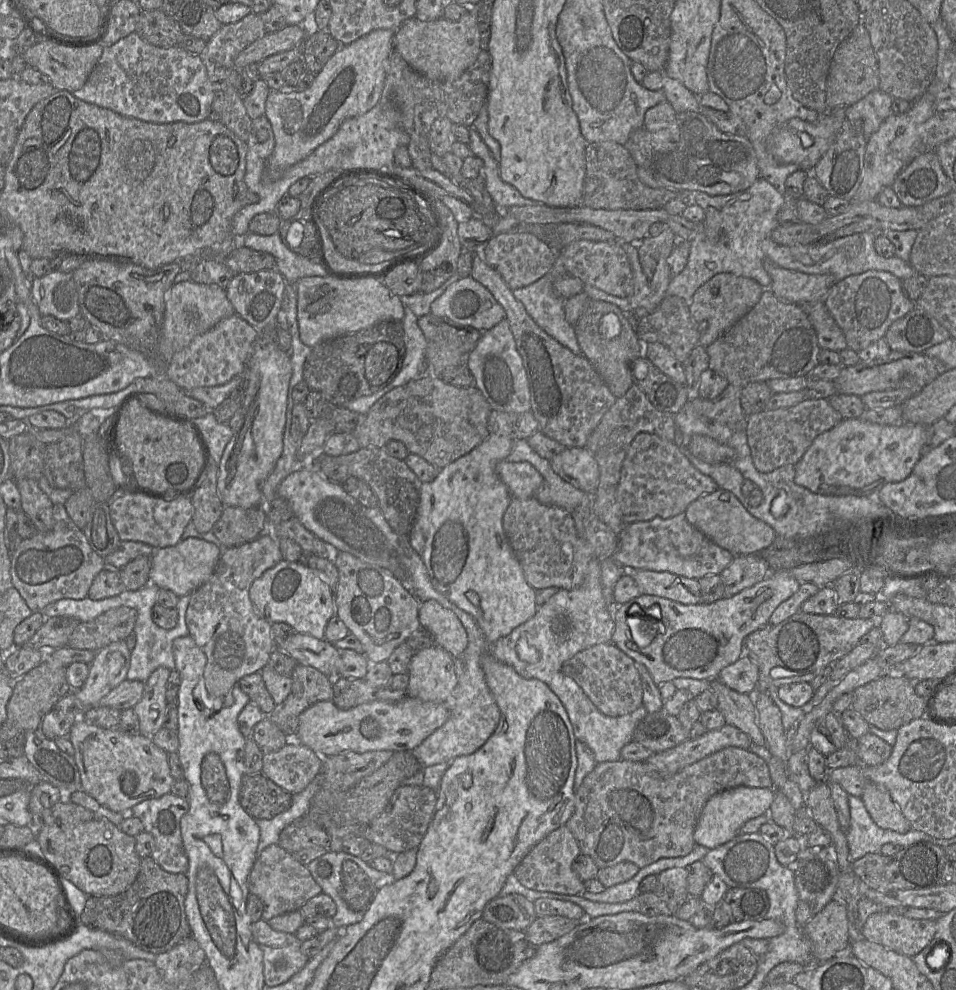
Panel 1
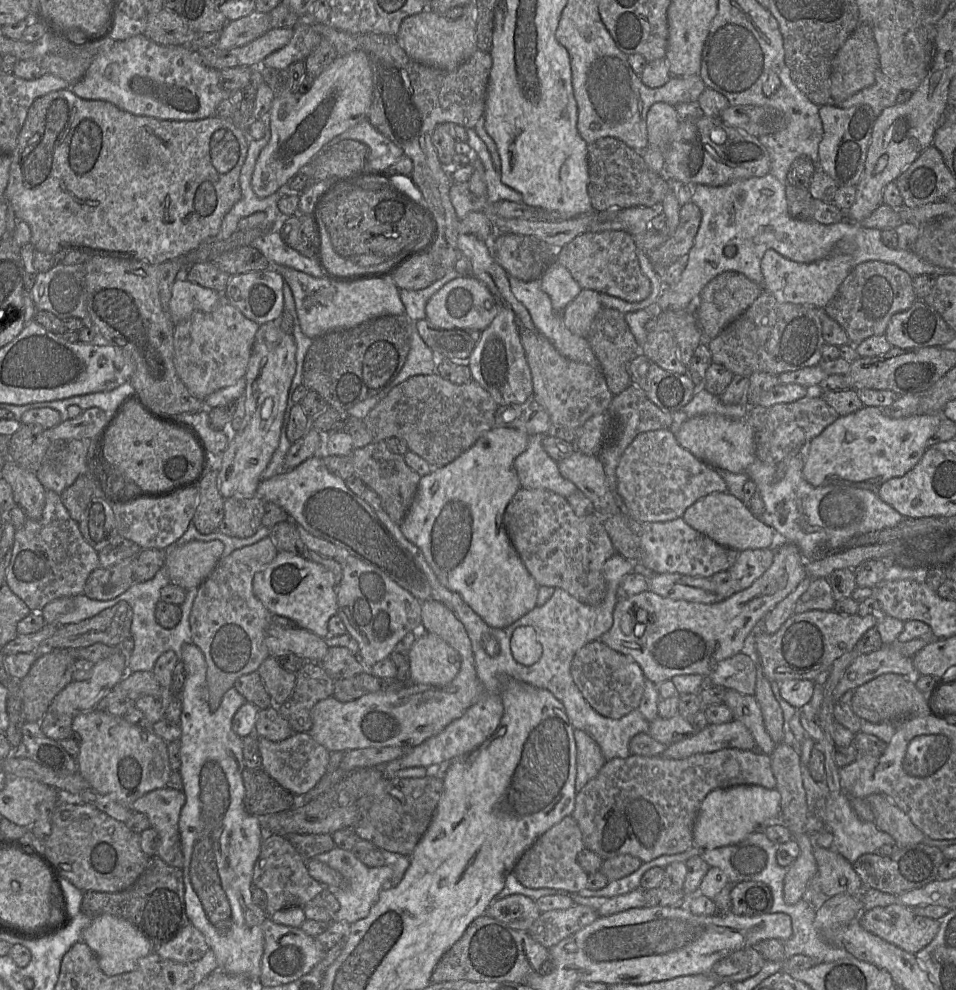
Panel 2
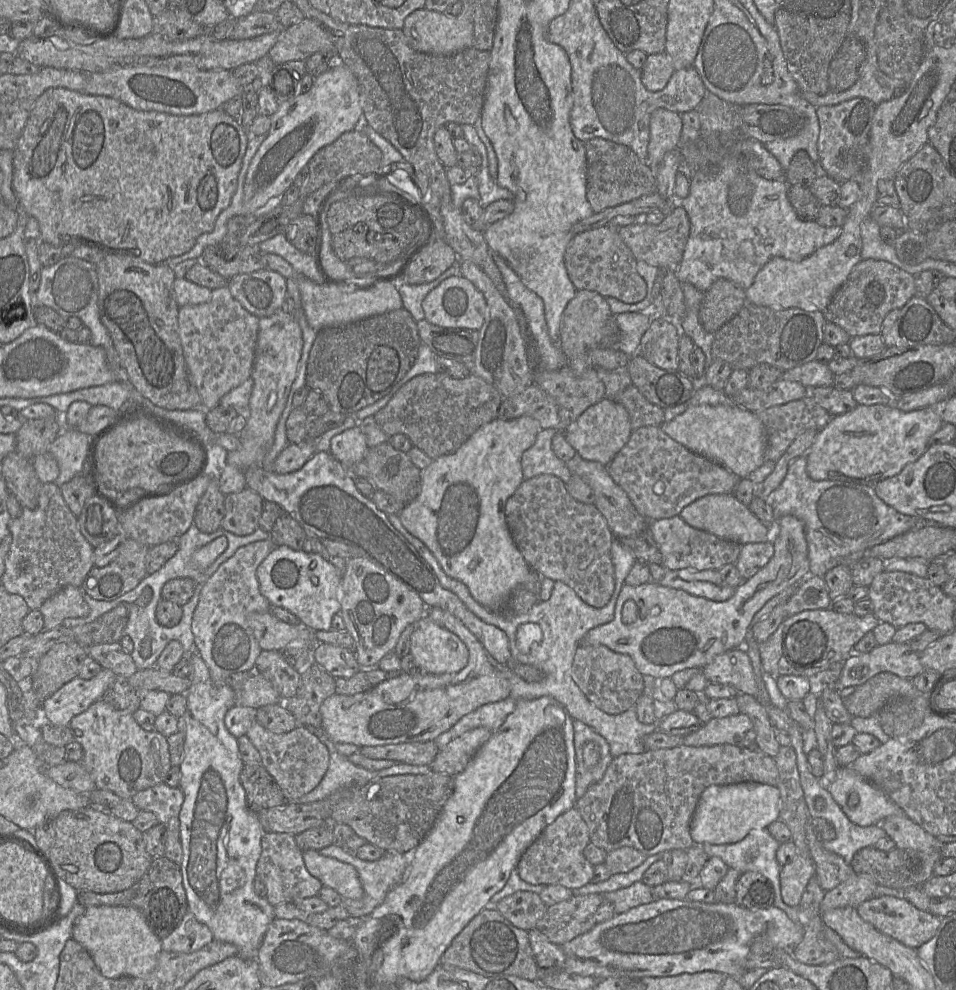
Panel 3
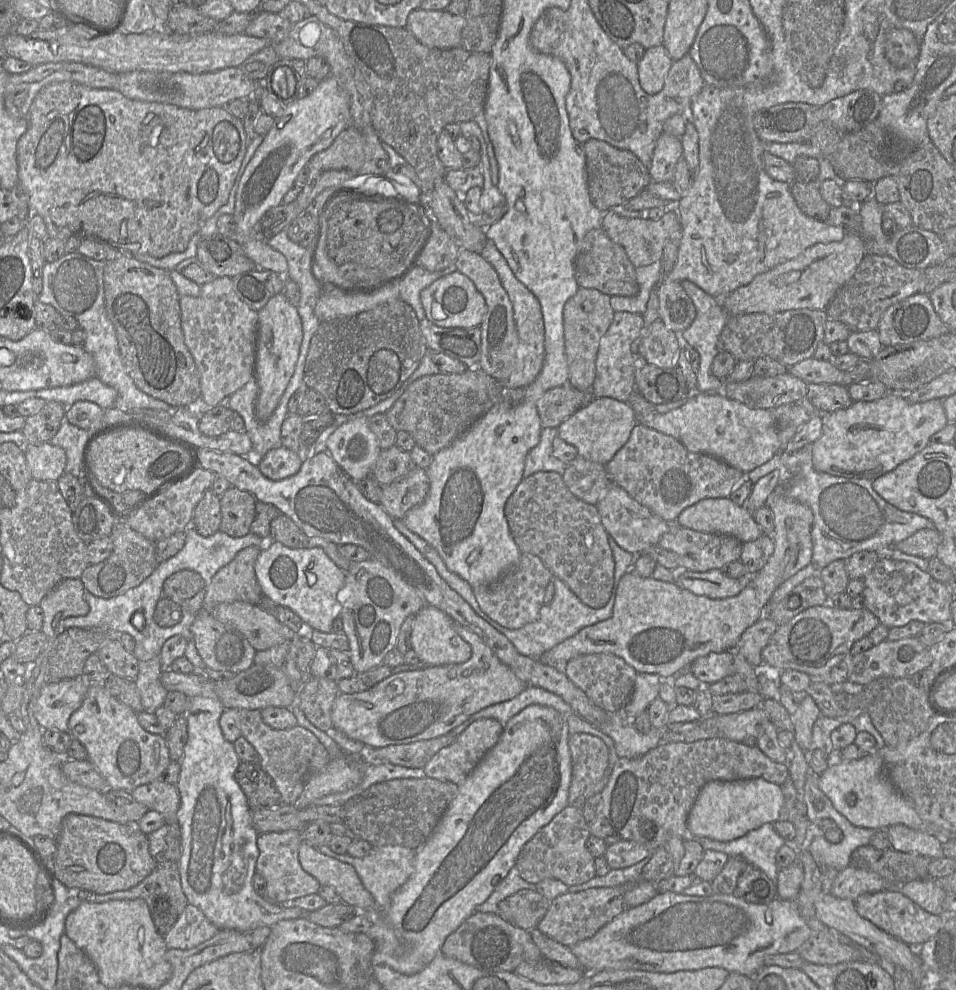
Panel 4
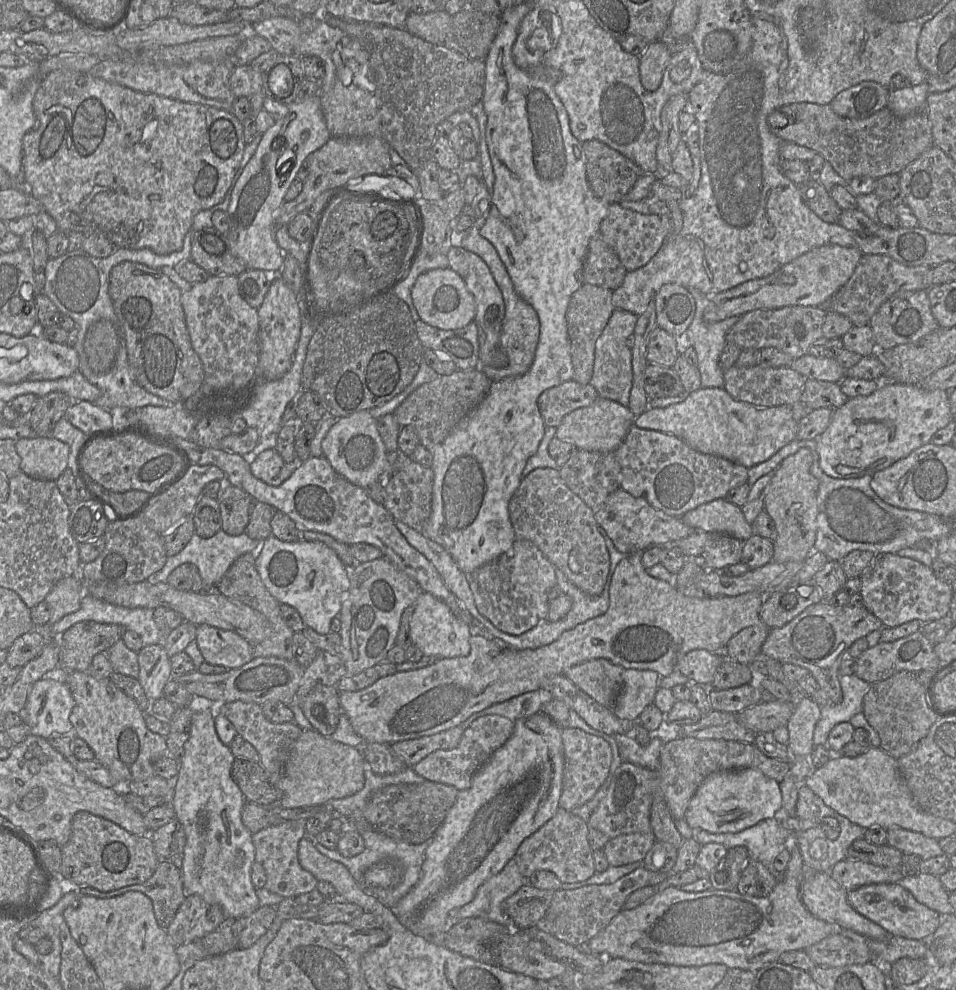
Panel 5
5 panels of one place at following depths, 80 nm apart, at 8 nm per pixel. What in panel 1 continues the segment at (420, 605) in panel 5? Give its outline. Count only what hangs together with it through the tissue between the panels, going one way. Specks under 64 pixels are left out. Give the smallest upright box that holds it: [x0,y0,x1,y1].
[407,645,458,702]

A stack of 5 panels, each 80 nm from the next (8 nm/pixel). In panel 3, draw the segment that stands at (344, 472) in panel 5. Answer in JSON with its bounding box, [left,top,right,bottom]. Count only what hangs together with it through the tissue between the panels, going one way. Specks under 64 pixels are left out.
[329,426,368,467]

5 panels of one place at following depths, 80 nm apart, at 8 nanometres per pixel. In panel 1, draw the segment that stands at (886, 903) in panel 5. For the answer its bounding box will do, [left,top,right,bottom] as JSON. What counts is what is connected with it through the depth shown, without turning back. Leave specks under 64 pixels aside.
[862,909,935,957]

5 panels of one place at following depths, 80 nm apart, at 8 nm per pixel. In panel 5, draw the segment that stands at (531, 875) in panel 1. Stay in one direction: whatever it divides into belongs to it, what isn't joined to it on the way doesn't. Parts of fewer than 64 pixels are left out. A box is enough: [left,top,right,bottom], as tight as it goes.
[515,808,596,883]

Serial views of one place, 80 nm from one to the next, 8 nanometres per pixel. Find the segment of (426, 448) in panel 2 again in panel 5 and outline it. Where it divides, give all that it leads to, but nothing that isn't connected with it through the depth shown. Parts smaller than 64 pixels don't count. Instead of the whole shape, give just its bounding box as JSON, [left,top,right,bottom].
[394,370,492,450]

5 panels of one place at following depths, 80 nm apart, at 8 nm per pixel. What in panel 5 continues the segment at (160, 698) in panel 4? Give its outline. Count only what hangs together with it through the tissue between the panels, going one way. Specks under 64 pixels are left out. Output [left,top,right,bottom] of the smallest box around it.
[138,644,172,701]

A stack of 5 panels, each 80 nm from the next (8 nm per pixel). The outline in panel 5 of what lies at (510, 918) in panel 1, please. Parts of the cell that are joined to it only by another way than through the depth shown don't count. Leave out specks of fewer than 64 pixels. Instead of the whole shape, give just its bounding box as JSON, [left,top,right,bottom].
[504,884,554,929]

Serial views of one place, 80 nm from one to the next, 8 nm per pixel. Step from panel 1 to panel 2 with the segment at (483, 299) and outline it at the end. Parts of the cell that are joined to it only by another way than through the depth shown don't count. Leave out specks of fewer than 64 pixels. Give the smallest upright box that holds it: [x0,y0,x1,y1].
[426,275,500,331]

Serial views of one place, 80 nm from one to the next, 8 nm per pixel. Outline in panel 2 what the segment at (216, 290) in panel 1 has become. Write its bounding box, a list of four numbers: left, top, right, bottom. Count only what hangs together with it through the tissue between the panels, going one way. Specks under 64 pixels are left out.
[169,280,222,325]

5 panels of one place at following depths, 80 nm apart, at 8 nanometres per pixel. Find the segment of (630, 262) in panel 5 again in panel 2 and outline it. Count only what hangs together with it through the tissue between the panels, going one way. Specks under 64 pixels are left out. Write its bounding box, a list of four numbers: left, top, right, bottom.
[634,202,701,267]

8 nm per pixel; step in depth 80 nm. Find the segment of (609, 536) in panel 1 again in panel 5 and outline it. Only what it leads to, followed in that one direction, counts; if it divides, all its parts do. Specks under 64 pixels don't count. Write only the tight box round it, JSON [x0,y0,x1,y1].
[508,468,610,595]

